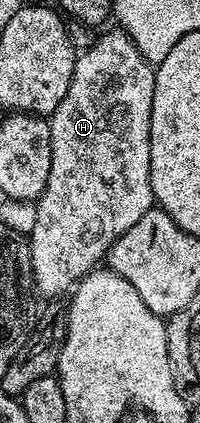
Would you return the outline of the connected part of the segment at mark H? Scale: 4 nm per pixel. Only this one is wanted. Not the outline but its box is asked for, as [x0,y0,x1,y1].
[27,31,155,297]

